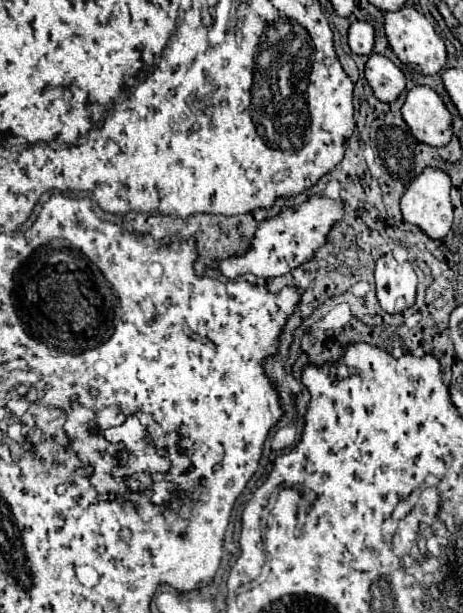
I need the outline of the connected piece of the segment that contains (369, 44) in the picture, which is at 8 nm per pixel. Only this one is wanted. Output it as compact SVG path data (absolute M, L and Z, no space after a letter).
M353 22L349 26L347 44L353 54L369 56L373 52L373 26L369 22Z

